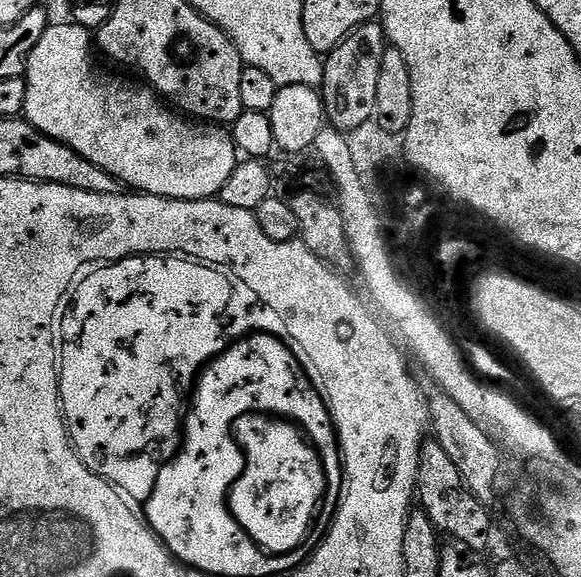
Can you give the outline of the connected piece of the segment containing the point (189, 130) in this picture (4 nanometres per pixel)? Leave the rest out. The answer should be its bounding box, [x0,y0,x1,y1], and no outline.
[23,22,237,200]

